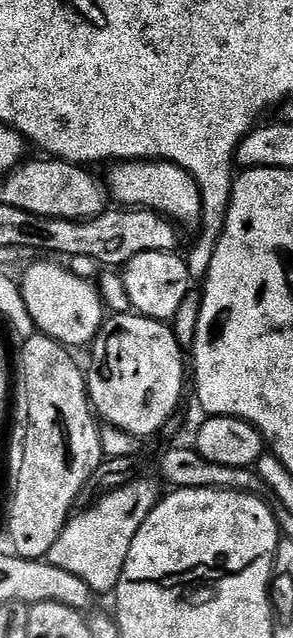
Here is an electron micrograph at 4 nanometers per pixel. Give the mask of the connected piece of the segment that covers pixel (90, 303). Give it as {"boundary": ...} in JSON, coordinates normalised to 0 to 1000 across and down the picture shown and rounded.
{"boundary":[[[164,404],[137,408],[92,420],[61,448],[106,506],[116,505],[147,525],[201,534],[222,544],[311,541],[362,495],[331,447],[266,436],[201,409],[171,411]]]}

